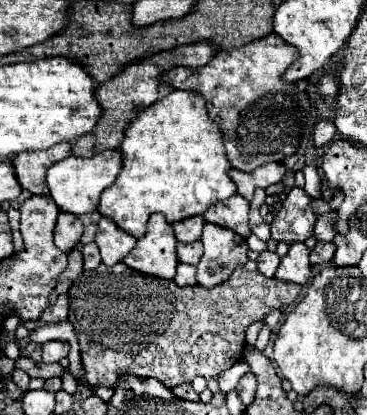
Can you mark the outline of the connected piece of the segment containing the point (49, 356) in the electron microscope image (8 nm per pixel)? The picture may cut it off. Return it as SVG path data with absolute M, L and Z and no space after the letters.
M48 341L42 345L42 361L44 363L58 363L62 357L66 357L70 351L70 345L66 341Z

